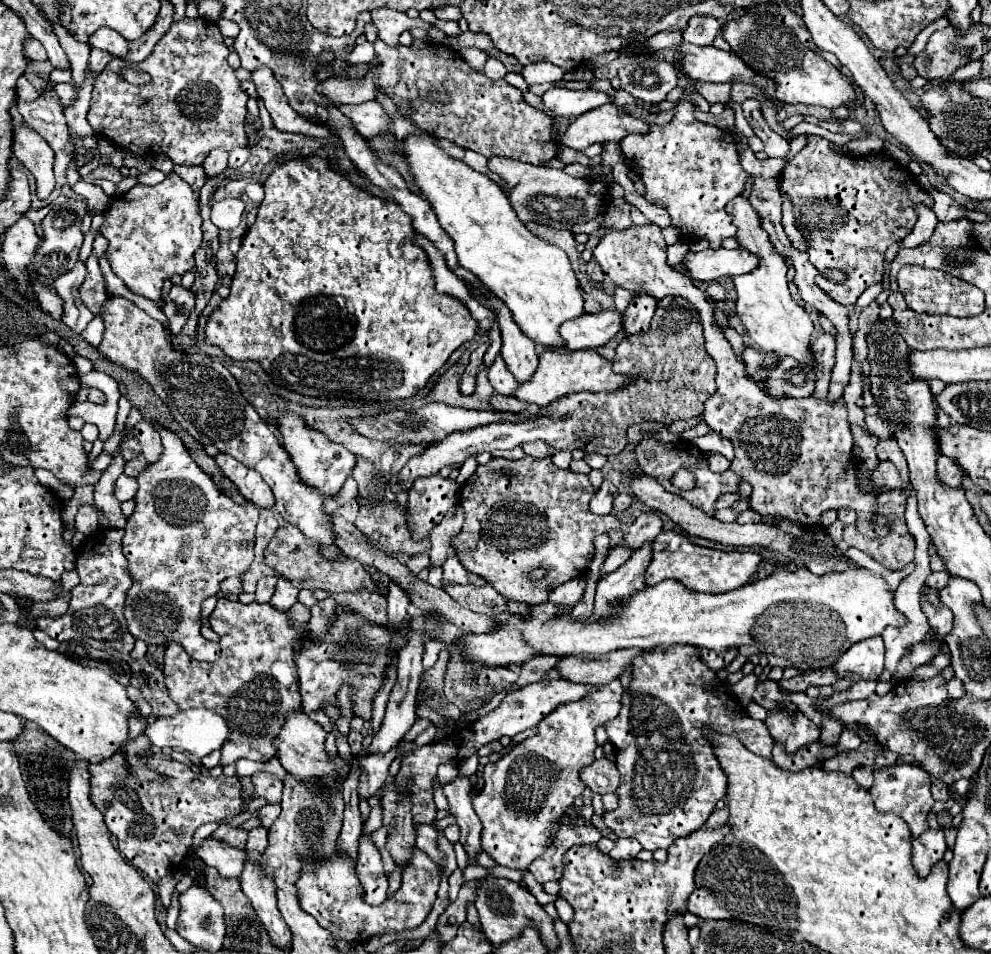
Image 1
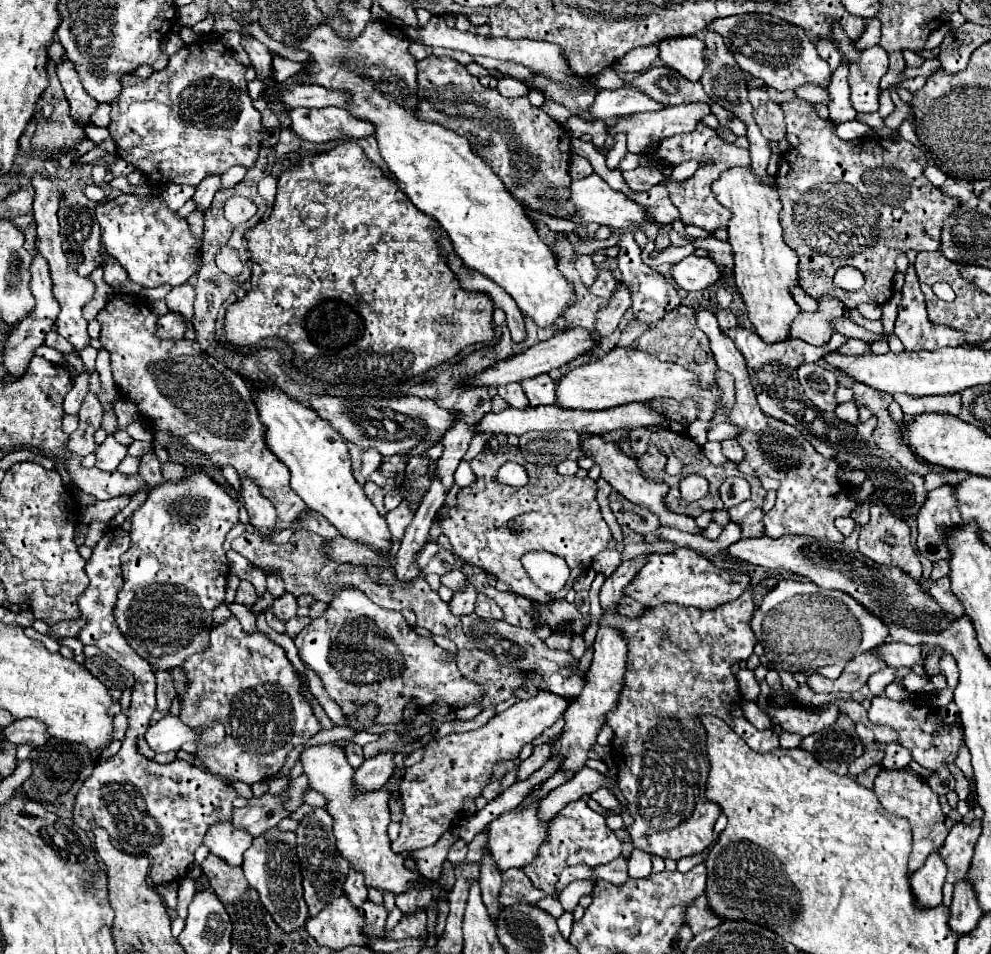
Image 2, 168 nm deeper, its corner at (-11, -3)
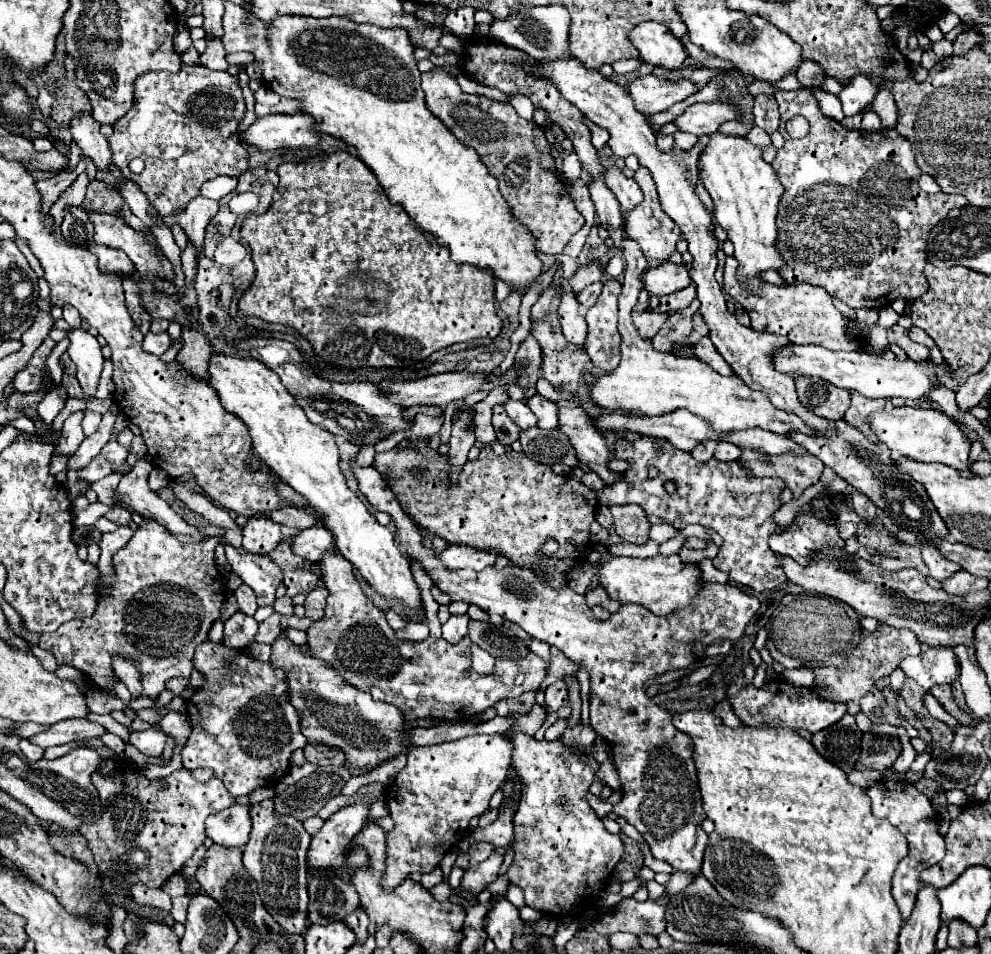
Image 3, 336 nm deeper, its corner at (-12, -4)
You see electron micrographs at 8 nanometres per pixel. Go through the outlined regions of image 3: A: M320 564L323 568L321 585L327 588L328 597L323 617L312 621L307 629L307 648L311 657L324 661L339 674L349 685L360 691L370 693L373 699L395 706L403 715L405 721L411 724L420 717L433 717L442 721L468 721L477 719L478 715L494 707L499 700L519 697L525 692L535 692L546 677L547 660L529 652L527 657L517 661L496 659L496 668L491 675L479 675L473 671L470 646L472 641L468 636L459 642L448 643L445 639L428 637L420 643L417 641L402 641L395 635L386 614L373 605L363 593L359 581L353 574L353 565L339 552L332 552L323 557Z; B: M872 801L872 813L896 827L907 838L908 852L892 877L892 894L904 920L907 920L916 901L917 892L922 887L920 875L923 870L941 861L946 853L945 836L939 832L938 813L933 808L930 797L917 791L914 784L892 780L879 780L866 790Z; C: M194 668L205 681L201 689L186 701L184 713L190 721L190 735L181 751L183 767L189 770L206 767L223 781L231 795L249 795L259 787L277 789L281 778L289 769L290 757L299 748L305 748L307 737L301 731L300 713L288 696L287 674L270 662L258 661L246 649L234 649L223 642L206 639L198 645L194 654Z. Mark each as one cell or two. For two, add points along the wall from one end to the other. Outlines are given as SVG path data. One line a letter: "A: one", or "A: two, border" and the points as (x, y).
A: one
B: one
C: one

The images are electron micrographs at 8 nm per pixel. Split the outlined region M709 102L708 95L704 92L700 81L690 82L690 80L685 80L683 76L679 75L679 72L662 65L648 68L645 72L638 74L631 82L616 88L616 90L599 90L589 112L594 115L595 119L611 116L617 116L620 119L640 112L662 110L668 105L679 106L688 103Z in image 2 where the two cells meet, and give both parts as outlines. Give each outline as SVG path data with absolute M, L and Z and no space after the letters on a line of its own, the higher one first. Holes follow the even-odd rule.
M663 65L648 68L629 83L665 106L710 102L700 81L685 80L679 72Z
M627 83L616 90L599 90L589 112L594 115L595 119L611 116L617 116L620 119L640 112L662 110L664 107L665 104L659 103L642 92L640 88L635 88Z

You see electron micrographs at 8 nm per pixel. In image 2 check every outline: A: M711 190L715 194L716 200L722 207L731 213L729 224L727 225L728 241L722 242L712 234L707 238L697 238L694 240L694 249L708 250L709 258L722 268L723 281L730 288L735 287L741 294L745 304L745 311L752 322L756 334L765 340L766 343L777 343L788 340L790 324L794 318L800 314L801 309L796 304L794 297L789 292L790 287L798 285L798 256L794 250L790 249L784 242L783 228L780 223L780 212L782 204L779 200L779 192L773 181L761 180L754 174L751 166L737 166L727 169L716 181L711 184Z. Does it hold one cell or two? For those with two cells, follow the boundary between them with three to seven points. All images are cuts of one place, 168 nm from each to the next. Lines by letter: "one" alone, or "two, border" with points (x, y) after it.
A: two, border (727, 241), (733, 253), (732, 277), (735, 284)

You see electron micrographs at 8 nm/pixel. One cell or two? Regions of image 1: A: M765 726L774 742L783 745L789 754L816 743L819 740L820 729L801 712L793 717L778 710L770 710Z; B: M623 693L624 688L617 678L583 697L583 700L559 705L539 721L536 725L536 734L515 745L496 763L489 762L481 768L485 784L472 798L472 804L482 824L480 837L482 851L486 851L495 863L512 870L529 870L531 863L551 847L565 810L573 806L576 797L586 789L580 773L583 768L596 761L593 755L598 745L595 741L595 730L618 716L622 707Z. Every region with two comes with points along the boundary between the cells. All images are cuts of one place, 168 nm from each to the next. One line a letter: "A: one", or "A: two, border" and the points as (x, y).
A: one
B: one

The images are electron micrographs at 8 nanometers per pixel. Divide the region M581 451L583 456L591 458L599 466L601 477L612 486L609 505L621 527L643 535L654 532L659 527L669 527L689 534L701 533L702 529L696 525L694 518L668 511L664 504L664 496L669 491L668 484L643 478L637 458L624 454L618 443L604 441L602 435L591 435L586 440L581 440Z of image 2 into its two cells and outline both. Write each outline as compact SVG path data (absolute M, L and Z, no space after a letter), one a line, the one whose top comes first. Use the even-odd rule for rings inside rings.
M591 435L586 440L581 440L581 451L583 456L591 458L594 464L599 466L601 477L612 486L613 491L619 492L626 500L647 508L650 512L656 514L660 522L660 527L669 527L689 534L701 533L702 529L696 525L694 518L668 511L668 508L664 504L664 496L669 491L668 484L643 478L640 467L637 464L637 458L631 458L624 454L620 450L618 443L604 441L602 435Z
M612 491L609 496L609 505L618 524L632 532L645 535L660 527L656 514L653 514L647 508L626 500L619 492Z

